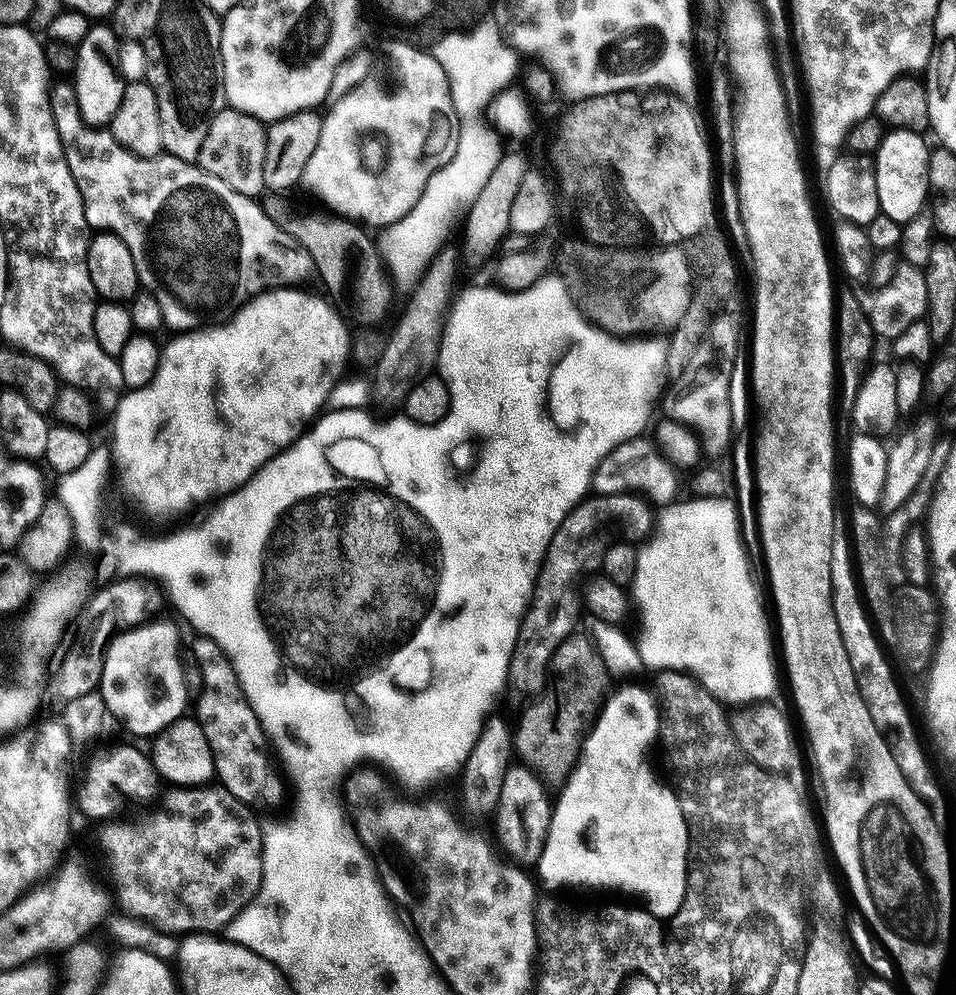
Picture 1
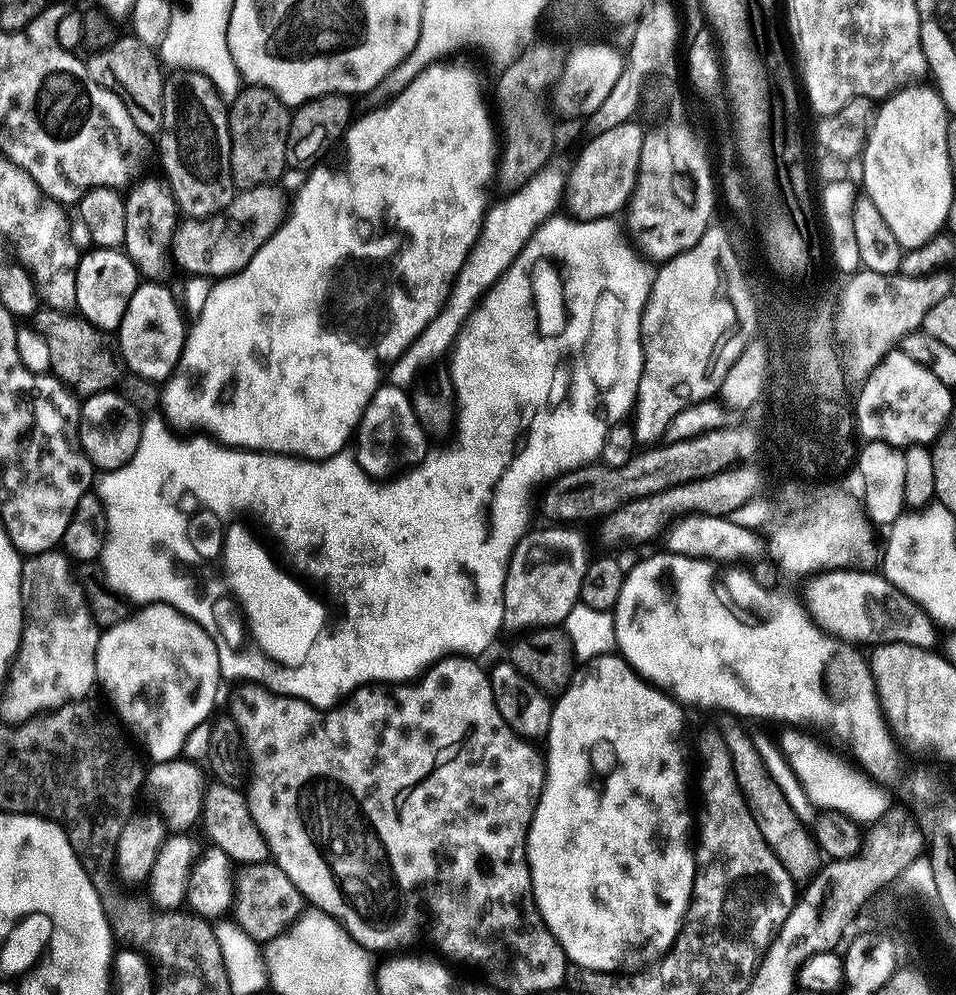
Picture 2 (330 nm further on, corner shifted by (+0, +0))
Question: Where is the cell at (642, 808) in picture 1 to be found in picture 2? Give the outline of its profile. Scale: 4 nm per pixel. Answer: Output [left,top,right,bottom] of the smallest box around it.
[528,654,696,972]

